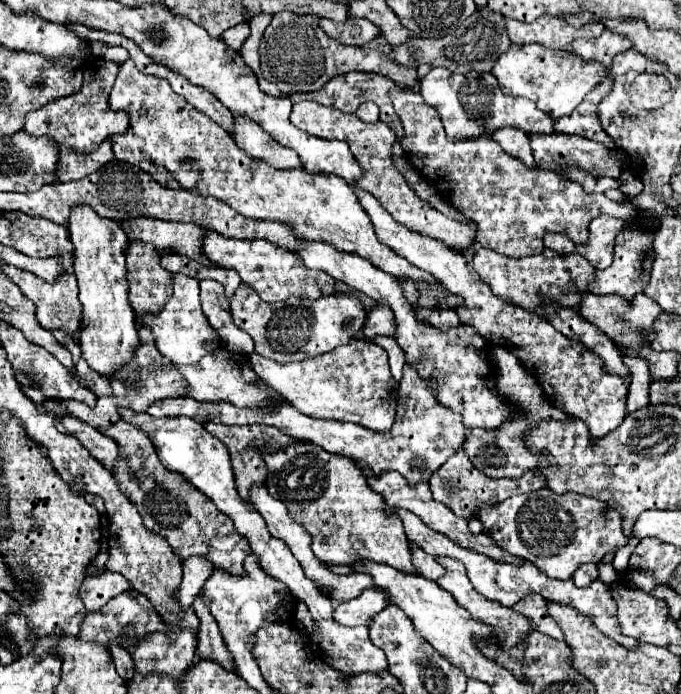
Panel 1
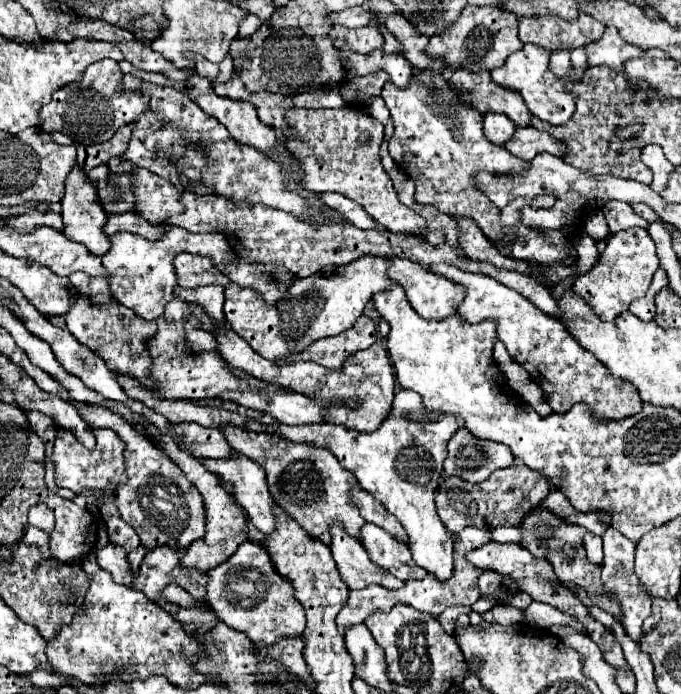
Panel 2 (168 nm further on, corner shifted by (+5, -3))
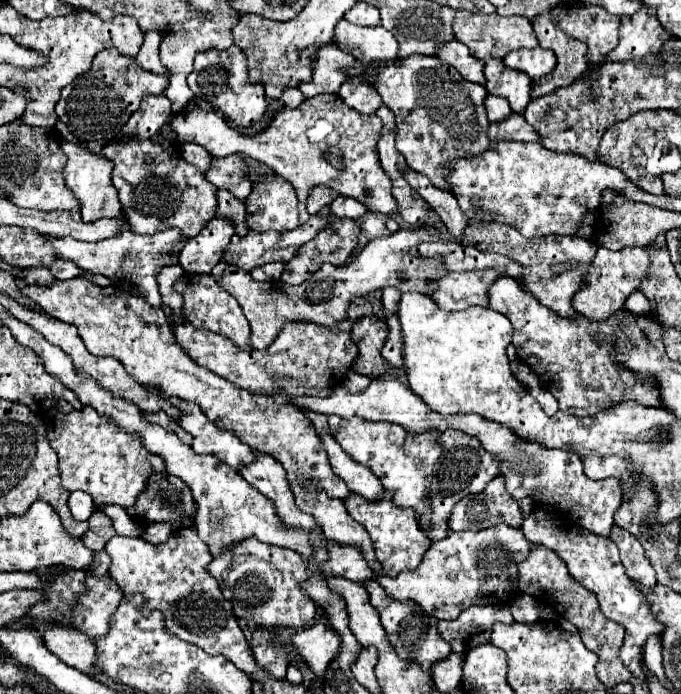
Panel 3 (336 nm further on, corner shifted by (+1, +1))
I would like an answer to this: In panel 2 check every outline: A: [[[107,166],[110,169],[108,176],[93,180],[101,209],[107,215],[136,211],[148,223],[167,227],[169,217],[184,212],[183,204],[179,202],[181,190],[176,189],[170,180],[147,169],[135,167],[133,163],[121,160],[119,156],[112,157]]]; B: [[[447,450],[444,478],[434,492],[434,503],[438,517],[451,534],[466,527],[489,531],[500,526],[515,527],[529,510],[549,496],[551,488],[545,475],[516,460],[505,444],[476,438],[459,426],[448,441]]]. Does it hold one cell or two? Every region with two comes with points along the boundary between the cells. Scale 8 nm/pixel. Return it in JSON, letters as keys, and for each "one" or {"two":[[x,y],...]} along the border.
{"A":{"two":[[110,171],[127,171],[131,175],[136,210]]},"B":{"two":[[516,460],[507,467],[496,469],[487,478],[477,483],[455,475],[444,478]]}}

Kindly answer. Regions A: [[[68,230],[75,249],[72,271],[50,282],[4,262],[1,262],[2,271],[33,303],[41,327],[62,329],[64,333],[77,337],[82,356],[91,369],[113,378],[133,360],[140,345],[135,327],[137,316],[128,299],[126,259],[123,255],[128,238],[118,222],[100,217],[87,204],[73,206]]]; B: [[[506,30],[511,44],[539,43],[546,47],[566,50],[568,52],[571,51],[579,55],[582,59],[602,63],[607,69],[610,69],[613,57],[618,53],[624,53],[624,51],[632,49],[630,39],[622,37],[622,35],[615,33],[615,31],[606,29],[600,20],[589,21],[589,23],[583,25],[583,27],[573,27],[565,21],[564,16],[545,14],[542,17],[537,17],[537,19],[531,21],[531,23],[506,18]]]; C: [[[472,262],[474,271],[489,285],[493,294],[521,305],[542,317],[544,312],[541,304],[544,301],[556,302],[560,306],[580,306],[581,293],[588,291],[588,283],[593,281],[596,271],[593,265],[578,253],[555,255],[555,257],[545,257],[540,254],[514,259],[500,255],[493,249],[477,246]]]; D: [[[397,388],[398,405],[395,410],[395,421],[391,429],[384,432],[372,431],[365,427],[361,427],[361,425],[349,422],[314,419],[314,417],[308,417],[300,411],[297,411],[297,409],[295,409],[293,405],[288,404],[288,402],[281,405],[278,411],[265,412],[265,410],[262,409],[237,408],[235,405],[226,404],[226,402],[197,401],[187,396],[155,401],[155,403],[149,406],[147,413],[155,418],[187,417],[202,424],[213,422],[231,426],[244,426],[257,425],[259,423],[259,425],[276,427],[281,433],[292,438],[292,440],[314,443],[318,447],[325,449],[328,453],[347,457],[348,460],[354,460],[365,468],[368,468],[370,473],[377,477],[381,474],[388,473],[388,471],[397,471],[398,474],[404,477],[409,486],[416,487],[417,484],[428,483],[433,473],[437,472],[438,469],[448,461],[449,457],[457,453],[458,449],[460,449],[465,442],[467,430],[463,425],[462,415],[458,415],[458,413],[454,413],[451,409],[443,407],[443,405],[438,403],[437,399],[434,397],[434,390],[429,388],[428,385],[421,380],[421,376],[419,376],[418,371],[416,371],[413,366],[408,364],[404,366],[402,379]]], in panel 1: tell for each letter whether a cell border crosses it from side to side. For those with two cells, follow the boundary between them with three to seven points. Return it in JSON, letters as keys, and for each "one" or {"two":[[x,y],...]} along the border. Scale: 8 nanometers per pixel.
{"A":{"two":[[72,270],[77,281],[78,299],[81,305],[80,327],[76,334],[77,336]]},"B":{"two":[[605,27],[598,36],[577,38],[572,43],[571,50]]},"C":"one","D":"one"}

